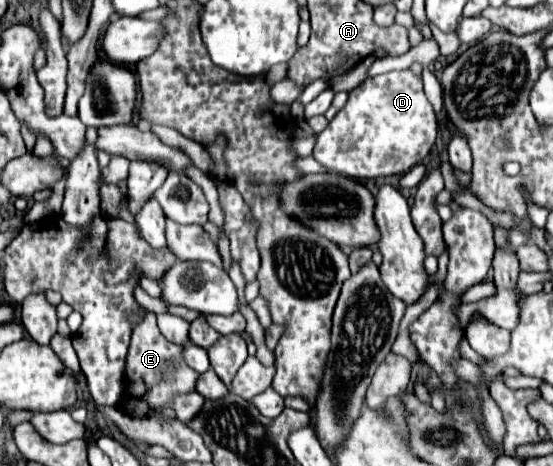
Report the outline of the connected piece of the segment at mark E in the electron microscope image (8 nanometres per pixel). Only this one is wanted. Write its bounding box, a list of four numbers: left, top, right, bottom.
[117,313,199,419]

